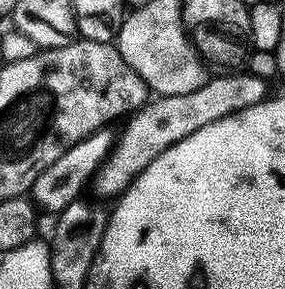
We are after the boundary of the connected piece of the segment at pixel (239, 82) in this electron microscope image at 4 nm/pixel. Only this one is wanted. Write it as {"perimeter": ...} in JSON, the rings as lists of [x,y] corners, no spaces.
{"perimeter":[[[219,72],[208,77],[197,92],[185,92],[185,96],[159,96],[148,101],[130,117],[127,128],[118,137],[117,143],[108,158],[100,166],[93,179],[93,190],[99,194],[118,196],[165,148],[185,140],[185,136],[193,136],[205,124],[213,124],[213,120],[221,120],[230,114],[241,112],[245,108],[253,108],[253,104],[262,102],[268,97],[268,79],[258,78],[250,72]]]}

